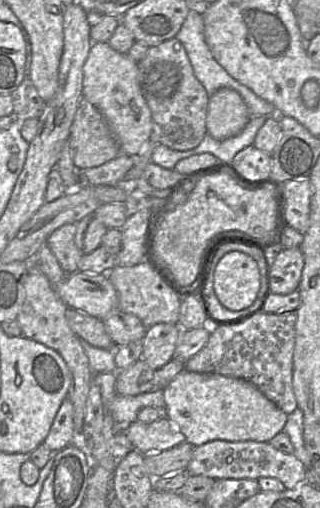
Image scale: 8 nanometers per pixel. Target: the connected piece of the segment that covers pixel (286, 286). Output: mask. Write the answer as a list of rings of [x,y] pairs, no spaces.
[[[299,247],[282,248],[272,264],[272,292],[287,295],[298,290],[303,268],[304,255]]]

